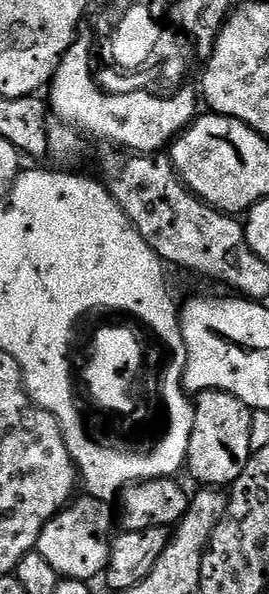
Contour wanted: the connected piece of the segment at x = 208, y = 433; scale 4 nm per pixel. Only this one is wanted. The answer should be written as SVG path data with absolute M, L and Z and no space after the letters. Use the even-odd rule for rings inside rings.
M206 390L194 402L194 427L185 465L196 481L206 488L229 488L244 472L251 456L252 411L236 396L219 390Z

